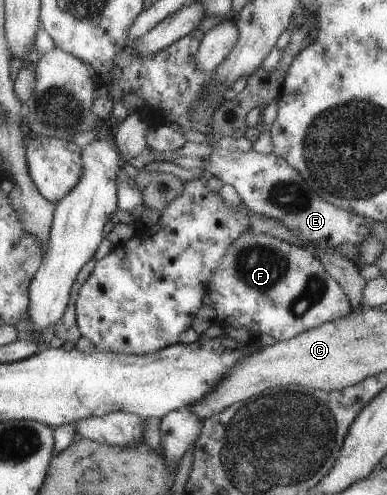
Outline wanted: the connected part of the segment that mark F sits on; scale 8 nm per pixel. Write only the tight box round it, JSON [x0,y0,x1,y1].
[207,231,352,341]

